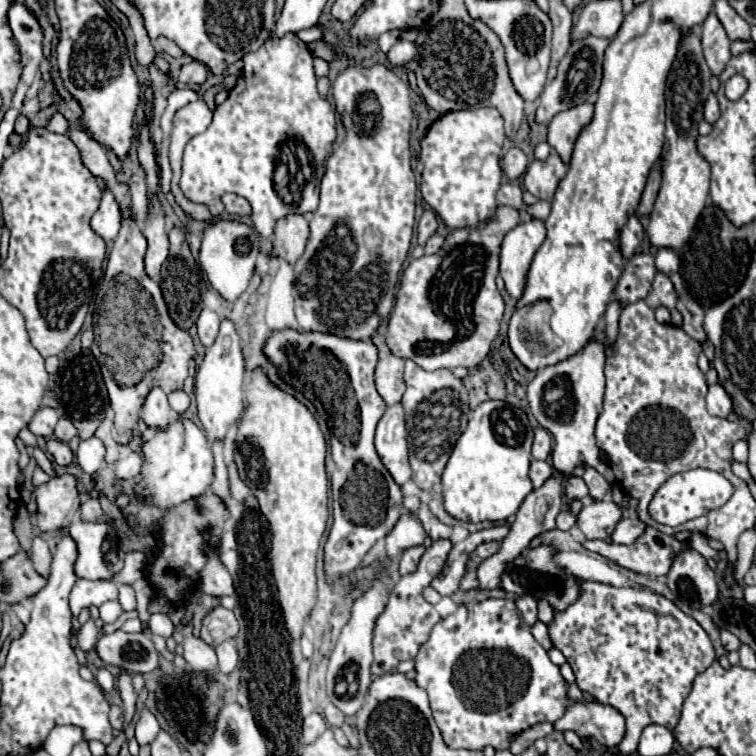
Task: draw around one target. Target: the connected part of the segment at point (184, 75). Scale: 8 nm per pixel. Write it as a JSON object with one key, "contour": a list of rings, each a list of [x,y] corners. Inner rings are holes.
{"contour":[[[197,60],[185,64],[179,74],[179,82],[187,82],[187,84],[203,84],[207,78],[209,78],[207,66]]]}

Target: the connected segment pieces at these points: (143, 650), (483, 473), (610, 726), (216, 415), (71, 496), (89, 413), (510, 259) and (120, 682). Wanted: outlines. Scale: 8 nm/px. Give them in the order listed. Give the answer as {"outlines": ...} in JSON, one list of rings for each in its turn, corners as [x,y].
{"outlines":[[[[117,630],[113,634],[103,634],[95,648],[103,662],[123,668],[129,674],[147,674],[157,668],[159,652],[143,632],[127,634]]],[[[501,400],[479,404],[467,430],[457,440],[443,472],[445,510],[461,522],[503,522],[513,516],[525,496],[533,490],[529,480],[533,428],[521,408]]],[[[573,702],[553,724],[555,730],[573,730],[581,738],[595,738],[603,746],[617,746],[625,736],[625,718],[611,706],[599,702]]],[[[223,320],[219,328],[219,336],[215,344],[207,348],[205,358],[195,376],[195,398],[199,408],[199,420],[209,434],[209,440],[223,438],[233,422],[241,418],[243,412],[243,354],[241,354],[241,340],[231,320]]],[[[65,474],[51,478],[49,482],[35,488],[37,500],[37,526],[43,532],[57,532],[63,528],[63,520],[71,508],[77,504],[77,482],[73,476]]],[[[69,348],[67,352],[63,352],[59,356],[61,360],[61,366],[59,366],[59,372],[55,376],[55,396],[57,396],[57,402],[63,412],[65,418],[69,418],[75,428],[79,430],[79,436],[81,440],[87,440],[95,434],[97,426],[101,424],[101,420],[105,418],[105,404],[107,404],[107,388],[103,384],[103,376],[101,376],[101,370],[99,370],[99,364],[97,360],[93,358],[91,350],[73,350]]],[[[529,220],[509,230],[501,242],[499,274],[505,280],[505,290],[513,298],[521,298],[529,264],[545,240],[545,224]]],[[[121,672],[119,678],[117,678],[117,688],[119,688],[119,694],[123,698],[123,708],[125,708],[125,726],[131,722],[133,718],[133,712],[135,712],[135,700],[137,700],[137,694],[133,690],[133,684],[131,684],[131,676],[127,672]]]]}

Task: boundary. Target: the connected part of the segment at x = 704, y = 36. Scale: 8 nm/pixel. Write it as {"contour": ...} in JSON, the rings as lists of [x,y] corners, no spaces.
{"contour":[[[707,16],[707,20],[703,22],[703,32],[701,32],[701,40],[703,40],[703,54],[705,60],[711,68],[711,72],[715,76],[719,76],[725,70],[725,64],[731,60],[731,40],[725,34],[725,28],[721,26],[717,16]]]}

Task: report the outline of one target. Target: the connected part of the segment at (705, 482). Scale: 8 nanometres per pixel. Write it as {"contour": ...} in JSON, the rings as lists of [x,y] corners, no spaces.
{"contour":[[[695,468],[687,472],[679,472],[677,476],[671,476],[661,488],[655,492],[651,504],[649,504],[649,514],[653,520],[667,524],[667,526],[679,526],[687,520],[693,520],[697,516],[703,516],[705,512],[711,512],[715,508],[721,508],[733,494],[733,486],[725,476],[713,470],[705,468]]]}

